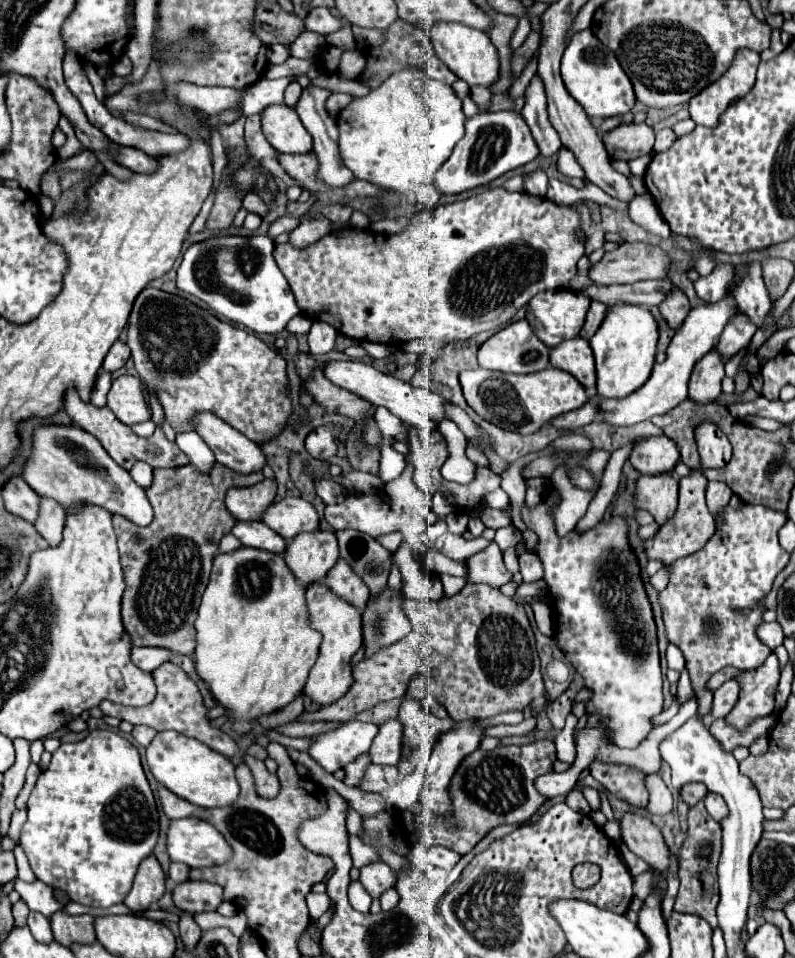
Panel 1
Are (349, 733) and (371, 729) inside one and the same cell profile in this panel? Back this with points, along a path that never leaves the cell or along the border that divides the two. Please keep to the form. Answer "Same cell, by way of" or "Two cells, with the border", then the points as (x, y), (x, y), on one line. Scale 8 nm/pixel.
Same cell, by way of (358, 728)

